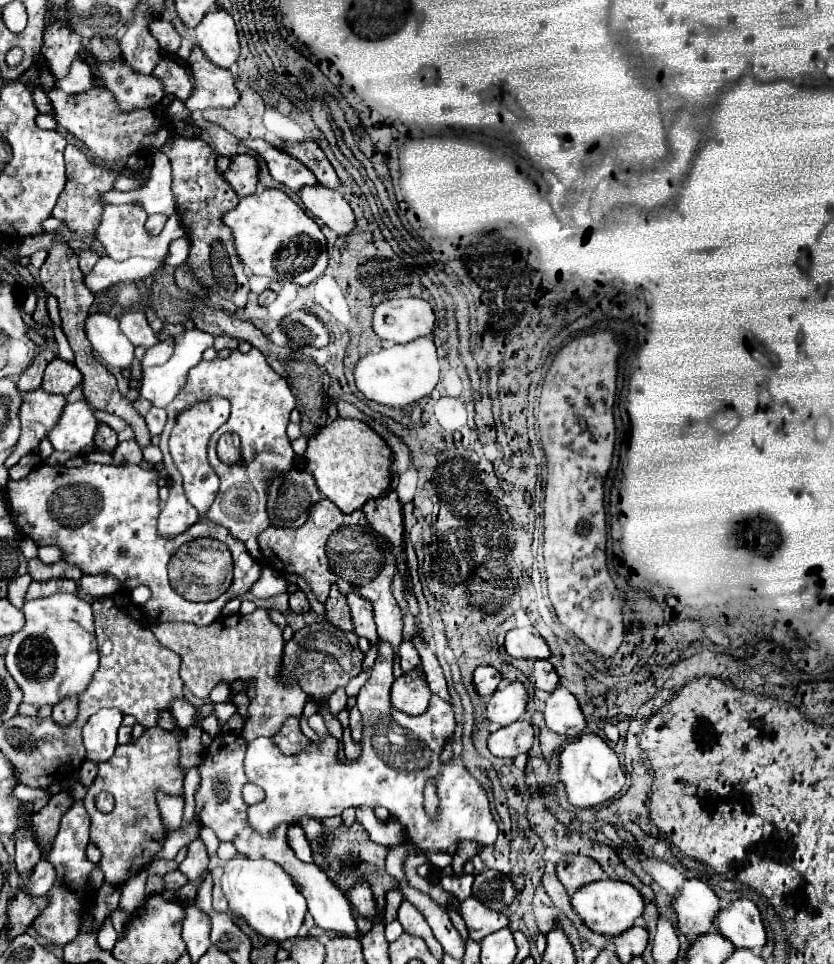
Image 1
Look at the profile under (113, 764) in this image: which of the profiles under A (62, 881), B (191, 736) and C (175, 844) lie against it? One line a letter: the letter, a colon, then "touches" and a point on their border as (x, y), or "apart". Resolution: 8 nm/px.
A: touches (89, 819)
B: touches (180, 756)
C: touches (163, 845)

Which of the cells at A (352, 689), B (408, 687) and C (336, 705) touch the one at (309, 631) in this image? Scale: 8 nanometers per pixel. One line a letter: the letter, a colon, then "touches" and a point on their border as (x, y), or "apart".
A: touches (352, 677)
B: apart
C: touches (335, 690)

